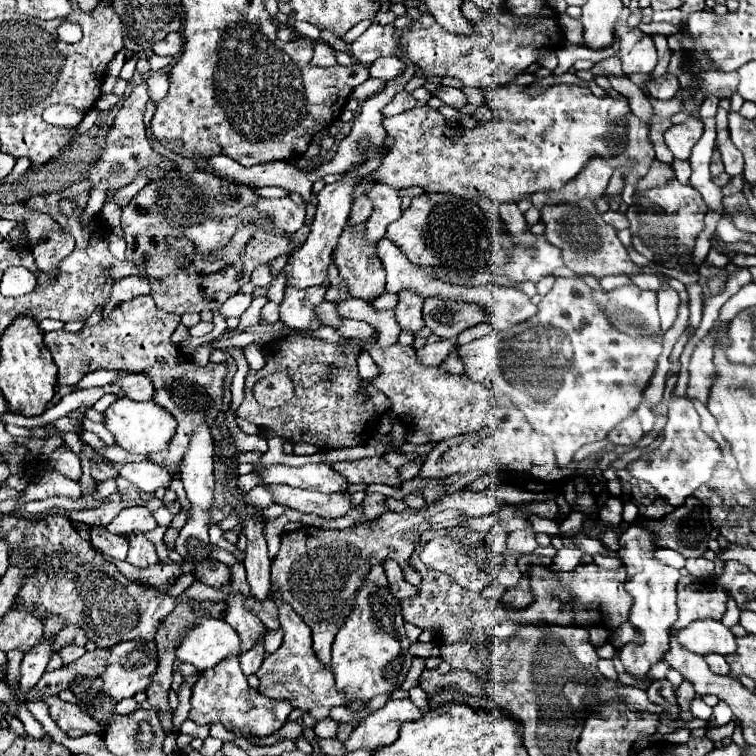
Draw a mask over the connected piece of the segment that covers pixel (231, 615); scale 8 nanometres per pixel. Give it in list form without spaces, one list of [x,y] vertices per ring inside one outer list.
[[[237,592],[231,594],[227,600],[227,612],[225,612],[225,622],[229,622],[235,628],[235,632],[239,634],[243,652],[251,650],[263,638],[263,632],[267,630],[265,624],[255,614],[245,610],[245,606],[243,606],[245,598],[247,596],[237,594]]]

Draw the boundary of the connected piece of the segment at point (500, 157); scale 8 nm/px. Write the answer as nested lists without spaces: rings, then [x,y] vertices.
[[[523,72],[519,74],[513,82],[509,84],[501,84],[501,86],[491,86],[487,88],[485,92],[485,104],[491,108],[491,112],[495,114],[493,120],[489,122],[483,122],[475,128],[466,128],[460,124],[451,124],[449,120],[443,118],[443,114],[439,110],[433,110],[429,106],[423,106],[423,108],[413,108],[413,110],[407,110],[399,116],[393,116],[393,118],[383,118],[381,126],[387,130],[387,134],[395,140],[393,142],[393,148],[391,152],[381,160],[379,168],[371,172],[373,180],[381,182],[381,184],[387,184],[395,190],[401,190],[401,188],[411,188],[411,186],[419,186],[423,188],[423,192],[445,192],[445,194],[453,194],[453,196],[459,196],[459,198],[471,198],[471,200],[477,200],[477,198],[489,198],[493,204],[501,206],[503,202],[519,202],[523,196],[527,194],[533,194],[533,192],[547,192],[547,190],[559,190],[563,188],[565,182],[569,182],[571,178],[575,178],[587,164],[587,160],[591,160],[593,156],[601,156],[603,160],[607,160],[609,166],[613,166],[615,170],[621,172],[621,176],[625,178],[629,172],[637,172],[641,178],[647,174],[651,162],[655,160],[655,150],[653,150],[653,144],[649,140],[649,124],[651,120],[641,120],[641,118],[635,118],[635,114],[629,110],[627,104],[621,104],[619,98],[597,98],[591,94],[591,90],[587,86],[579,86],[579,84],[553,84],[549,88],[545,88],[541,94],[537,96],[531,96],[529,94],[529,88],[533,86],[535,82],[535,74],[529,74],[529,72]]]

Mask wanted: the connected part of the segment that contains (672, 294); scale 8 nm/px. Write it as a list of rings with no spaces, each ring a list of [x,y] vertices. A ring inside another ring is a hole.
[[[661,280],[661,284],[663,284],[663,288],[661,288],[657,294],[659,294],[661,328],[663,328],[663,332],[665,332],[667,328],[673,326],[673,322],[675,322],[675,318],[677,318],[677,308],[679,308],[681,300],[679,300],[677,292],[675,292],[675,290],[665,282],[665,280]]]

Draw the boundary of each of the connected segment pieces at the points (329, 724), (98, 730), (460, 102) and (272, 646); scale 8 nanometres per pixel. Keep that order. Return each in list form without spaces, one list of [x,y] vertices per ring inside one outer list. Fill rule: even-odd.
[[[323,718],[313,729],[316,736],[319,738],[335,738],[337,722],[331,720],[331,718]]]
[[[33,688],[33,690],[27,692],[27,700],[43,700],[43,702],[47,702],[49,708],[51,708],[51,716],[59,724],[61,730],[79,728],[79,730],[83,730],[87,734],[97,734],[97,736],[101,736],[103,730],[105,730],[105,726],[99,720],[91,718],[79,706],[69,704],[69,702],[63,702],[59,696],[55,696],[55,698],[39,698],[35,694],[35,688]]]
[[[437,86],[437,90],[433,92],[439,100],[443,100],[445,104],[453,106],[453,108],[463,108],[467,104],[467,98],[465,94],[459,90],[459,88],[449,88],[449,86]]]
[[[267,630],[267,634],[265,634],[265,640],[263,640],[263,646],[265,646],[265,652],[267,654],[272,654],[277,650],[277,646],[282,644],[283,640],[283,630]]]

